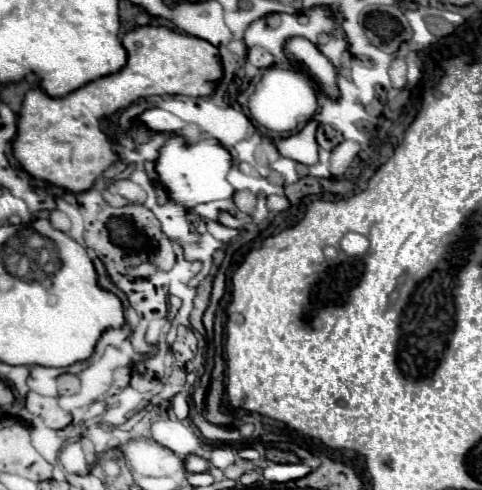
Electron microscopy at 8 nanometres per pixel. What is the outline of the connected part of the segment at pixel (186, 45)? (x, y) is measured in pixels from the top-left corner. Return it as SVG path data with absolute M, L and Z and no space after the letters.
M138 26L124 34L122 38L124 48L128 52L128 62L122 70L108 74L104 78L92 80L86 86L70 92L62 98L50 98L42 88L32 88L26 92L20 118L18 118L18 136L14 140L14 156L18 158L20 167L26 170L30 176L38 180L48 180L60 188L66 188L70 192L84 192L94 186L94 182L102 176L106 168L110 168L118 154L114 152L114 144L108 140L108 136L100 128L100 120L106 114L114 114L118 110L128 108L138 98L146 96L210 96L216 90L216 84L222 80L224 68L222 60L218 58L218 48L210 46L210 42L202 38L190 38L188 34L170 30L166 26Z

